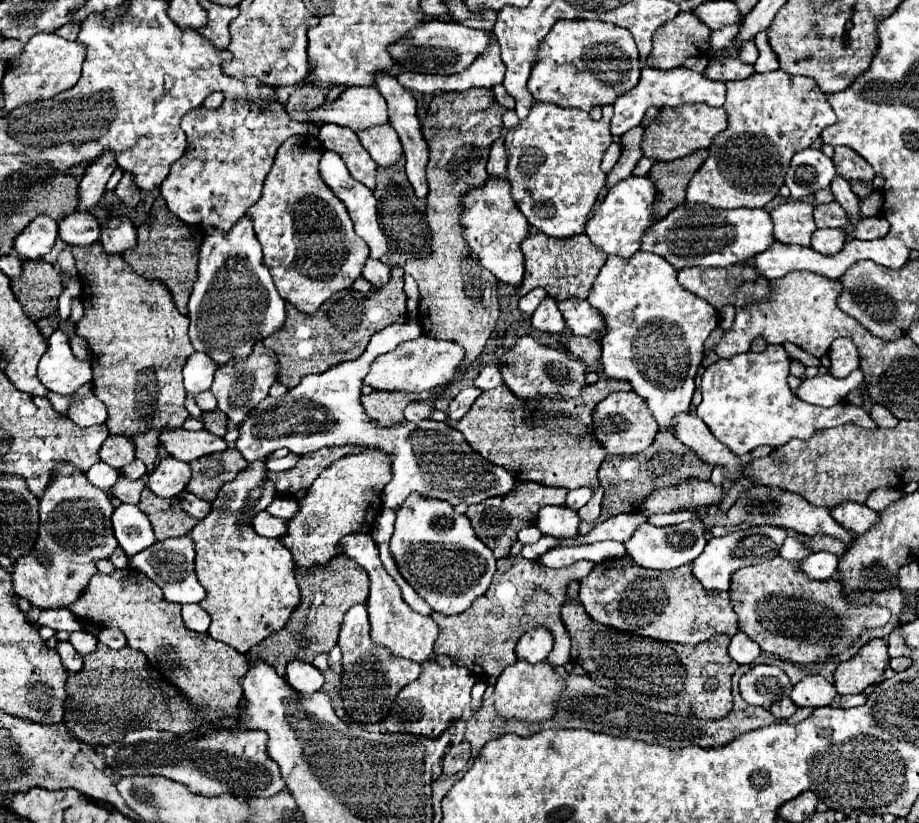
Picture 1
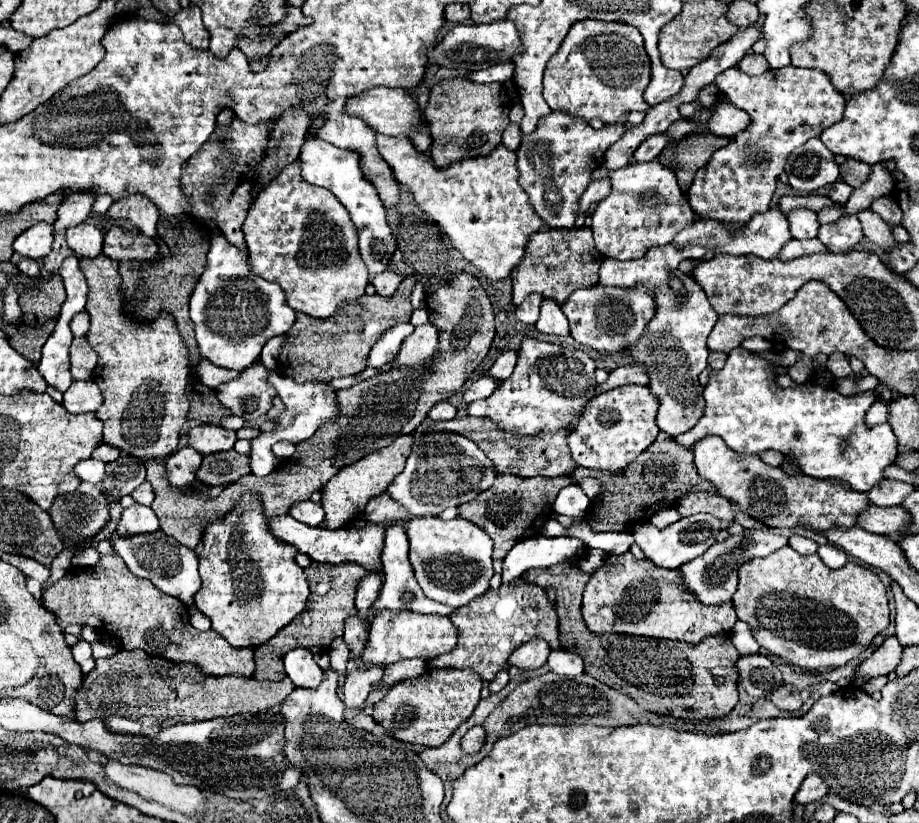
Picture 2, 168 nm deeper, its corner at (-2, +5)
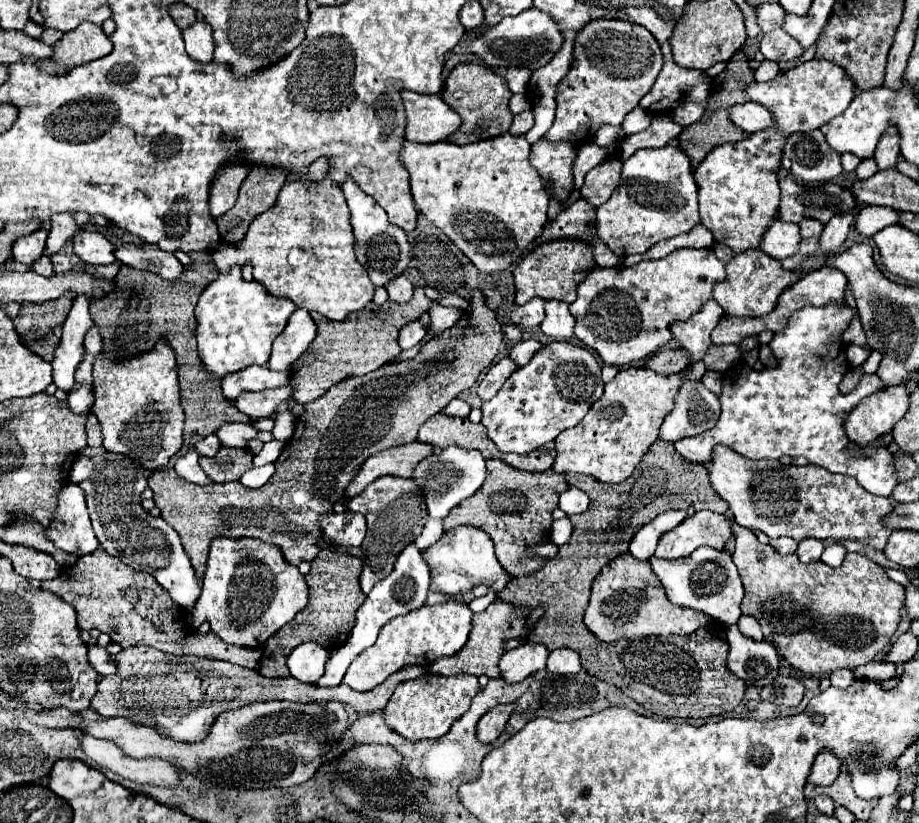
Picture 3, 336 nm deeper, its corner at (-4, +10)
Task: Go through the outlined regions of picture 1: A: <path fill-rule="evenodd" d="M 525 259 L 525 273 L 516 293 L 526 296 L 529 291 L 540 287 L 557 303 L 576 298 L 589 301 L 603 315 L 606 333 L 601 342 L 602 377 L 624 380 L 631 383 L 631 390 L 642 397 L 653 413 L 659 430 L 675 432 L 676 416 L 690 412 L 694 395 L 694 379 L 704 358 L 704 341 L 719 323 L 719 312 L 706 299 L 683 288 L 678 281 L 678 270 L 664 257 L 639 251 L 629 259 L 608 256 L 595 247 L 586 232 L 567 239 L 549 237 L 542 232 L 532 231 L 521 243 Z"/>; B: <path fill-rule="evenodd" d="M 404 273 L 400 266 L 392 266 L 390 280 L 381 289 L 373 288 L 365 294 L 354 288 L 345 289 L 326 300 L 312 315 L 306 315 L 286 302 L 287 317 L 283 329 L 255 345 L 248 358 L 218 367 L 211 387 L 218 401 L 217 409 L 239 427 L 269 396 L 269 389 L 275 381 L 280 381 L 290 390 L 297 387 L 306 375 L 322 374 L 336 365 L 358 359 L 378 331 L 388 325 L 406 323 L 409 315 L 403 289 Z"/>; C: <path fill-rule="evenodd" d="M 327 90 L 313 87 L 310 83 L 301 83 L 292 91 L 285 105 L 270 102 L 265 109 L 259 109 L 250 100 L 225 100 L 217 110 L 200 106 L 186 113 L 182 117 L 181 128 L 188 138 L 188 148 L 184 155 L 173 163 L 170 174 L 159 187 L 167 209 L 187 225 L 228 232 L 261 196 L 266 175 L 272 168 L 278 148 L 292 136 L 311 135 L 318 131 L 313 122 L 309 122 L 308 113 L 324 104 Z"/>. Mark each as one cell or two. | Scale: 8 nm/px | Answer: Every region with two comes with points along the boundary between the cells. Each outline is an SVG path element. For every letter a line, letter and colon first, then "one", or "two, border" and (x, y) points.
A: two, border (609, 256), (604, 261), (595, 281), (591, 285), (587, 299)
B: two, border (263, 342), (275, 355), (278, 368), (277, 379)
C: two, border (284, 105), (283, 109), (291, 118), (299, 122), (308, 122)

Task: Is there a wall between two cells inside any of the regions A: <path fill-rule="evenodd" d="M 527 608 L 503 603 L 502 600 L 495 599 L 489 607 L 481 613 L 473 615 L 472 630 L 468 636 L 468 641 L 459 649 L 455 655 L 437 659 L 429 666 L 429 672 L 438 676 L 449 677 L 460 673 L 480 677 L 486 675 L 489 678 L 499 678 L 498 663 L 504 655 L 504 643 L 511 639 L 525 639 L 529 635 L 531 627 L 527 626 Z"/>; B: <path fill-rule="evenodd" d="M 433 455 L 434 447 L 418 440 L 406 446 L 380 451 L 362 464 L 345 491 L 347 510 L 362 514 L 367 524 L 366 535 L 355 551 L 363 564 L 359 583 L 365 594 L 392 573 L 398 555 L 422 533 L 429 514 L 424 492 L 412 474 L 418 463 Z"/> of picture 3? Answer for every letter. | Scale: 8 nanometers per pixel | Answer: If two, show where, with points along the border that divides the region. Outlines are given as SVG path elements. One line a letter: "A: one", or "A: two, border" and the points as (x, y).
A: one
B: two, border (411, 478), (396, 475), (380, 476), (372, 480), (358, 494), (346, 500)

